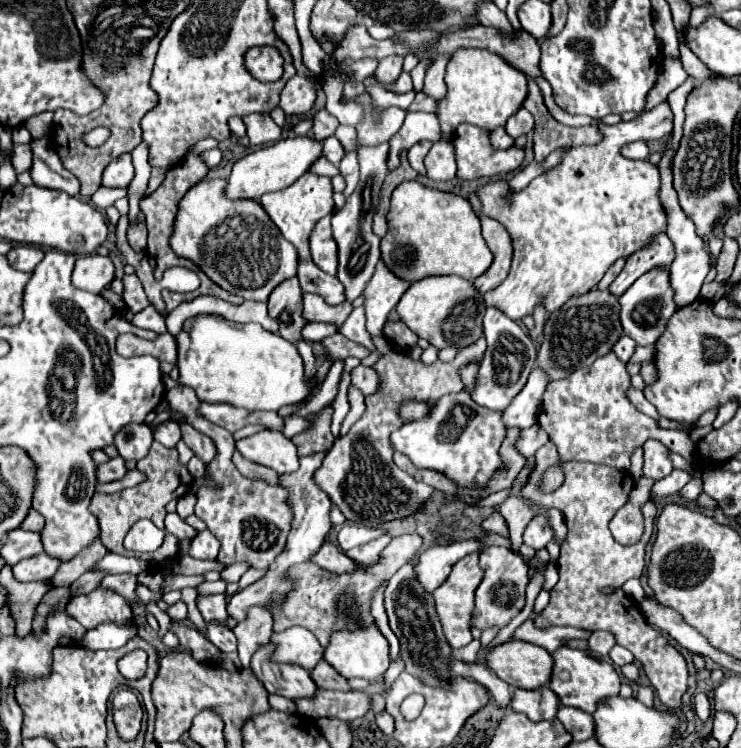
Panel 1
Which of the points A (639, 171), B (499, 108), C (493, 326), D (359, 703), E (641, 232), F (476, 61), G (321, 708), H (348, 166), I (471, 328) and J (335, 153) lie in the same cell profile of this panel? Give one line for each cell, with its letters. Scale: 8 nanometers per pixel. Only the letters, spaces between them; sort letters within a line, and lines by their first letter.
A E
B F
C
D G
H
I
J

